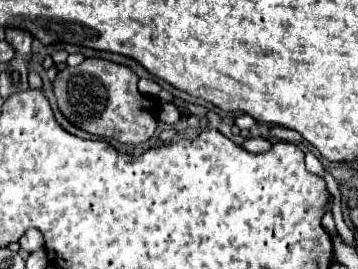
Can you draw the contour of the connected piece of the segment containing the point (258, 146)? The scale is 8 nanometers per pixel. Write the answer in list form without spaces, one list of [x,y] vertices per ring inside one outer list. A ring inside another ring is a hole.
[[[245,139],[243,149],[247,149],[249,153],[265,153],[271,149],[271,141],[269,139]]]

